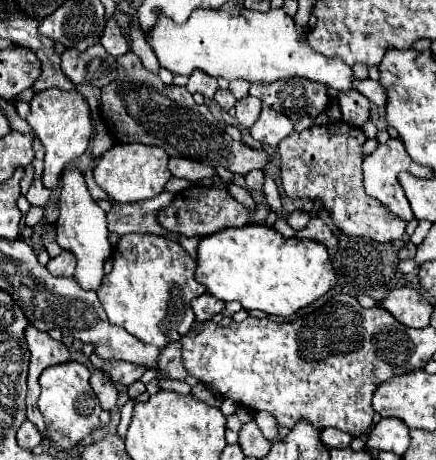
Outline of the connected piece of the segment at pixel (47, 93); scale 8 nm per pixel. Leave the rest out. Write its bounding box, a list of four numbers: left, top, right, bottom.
[26,88,92,190]

